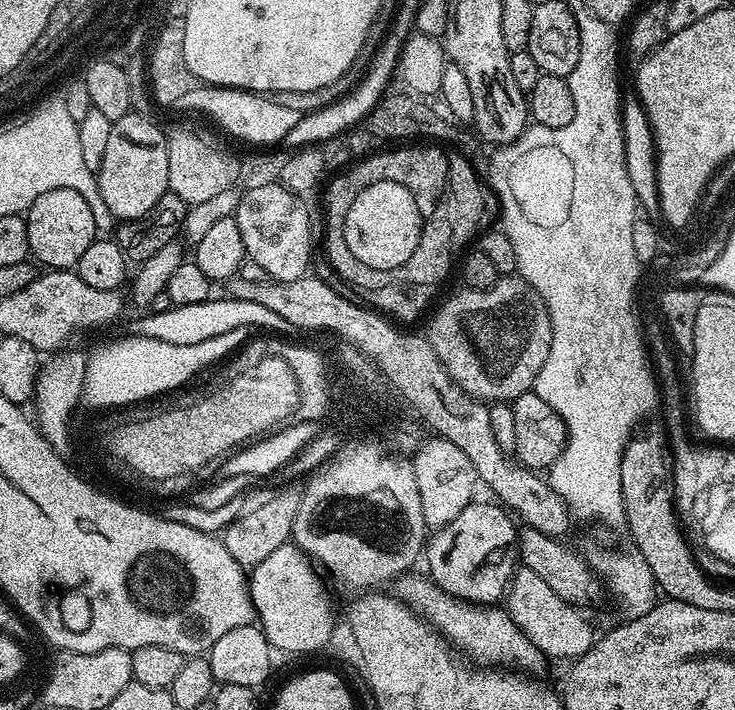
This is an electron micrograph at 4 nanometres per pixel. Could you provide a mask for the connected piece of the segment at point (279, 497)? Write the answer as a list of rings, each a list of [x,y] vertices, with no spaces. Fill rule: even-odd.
[[[280,486],[284,488],[260,488],[245,498],[244,504],[239,505],[234,522],[225,528],[222,539],[226,550],[230,550],[230,558],[238,562],[240,567],[251,570],[258,566],[278,550],[278,546],[289,543],[292,540],[292,527],[294,518],[298,518],[298,506],[300,505],[300,492],[292,489],[292,486]]]

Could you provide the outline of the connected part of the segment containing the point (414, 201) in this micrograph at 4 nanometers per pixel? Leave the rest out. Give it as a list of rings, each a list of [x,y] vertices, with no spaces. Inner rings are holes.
[[[374,182],[365,184],[362,194],[354,198],[350,205],[350,212],[345,222],[345,238],[351,253],[359,259],[366,262],[366,266],[372,266],[374,270],[394,270],[414,254],[414,246],[418,246],[420,229],[422,227],[422,212],[420,216],[421,201],[406,186],[398,182]]]

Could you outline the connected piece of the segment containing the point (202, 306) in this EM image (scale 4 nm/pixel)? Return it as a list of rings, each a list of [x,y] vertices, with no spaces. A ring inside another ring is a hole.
[[[229,296],[212,298],[206,303],[194,303],[189,306],[173,306],[167,311],[160,313],[145,313],[144,316],[132,321],[127,330],[129,335],[150,337],[170,344],[200,345],[210,337],[226,334],[227,331],[240,328],[272,328],[274,330],[289,329],[289,324],[278,316],[271,313],[266,306],[257,303],[243,302]]]

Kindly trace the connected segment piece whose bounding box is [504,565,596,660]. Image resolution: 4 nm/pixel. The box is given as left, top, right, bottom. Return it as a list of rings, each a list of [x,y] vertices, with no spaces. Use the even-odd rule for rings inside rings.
[[[517,567],[504,599],[505,611],[545,657],[573,660],[589,651],[596,640],[591,624],[573,604],[559,598],[534,570]]]

